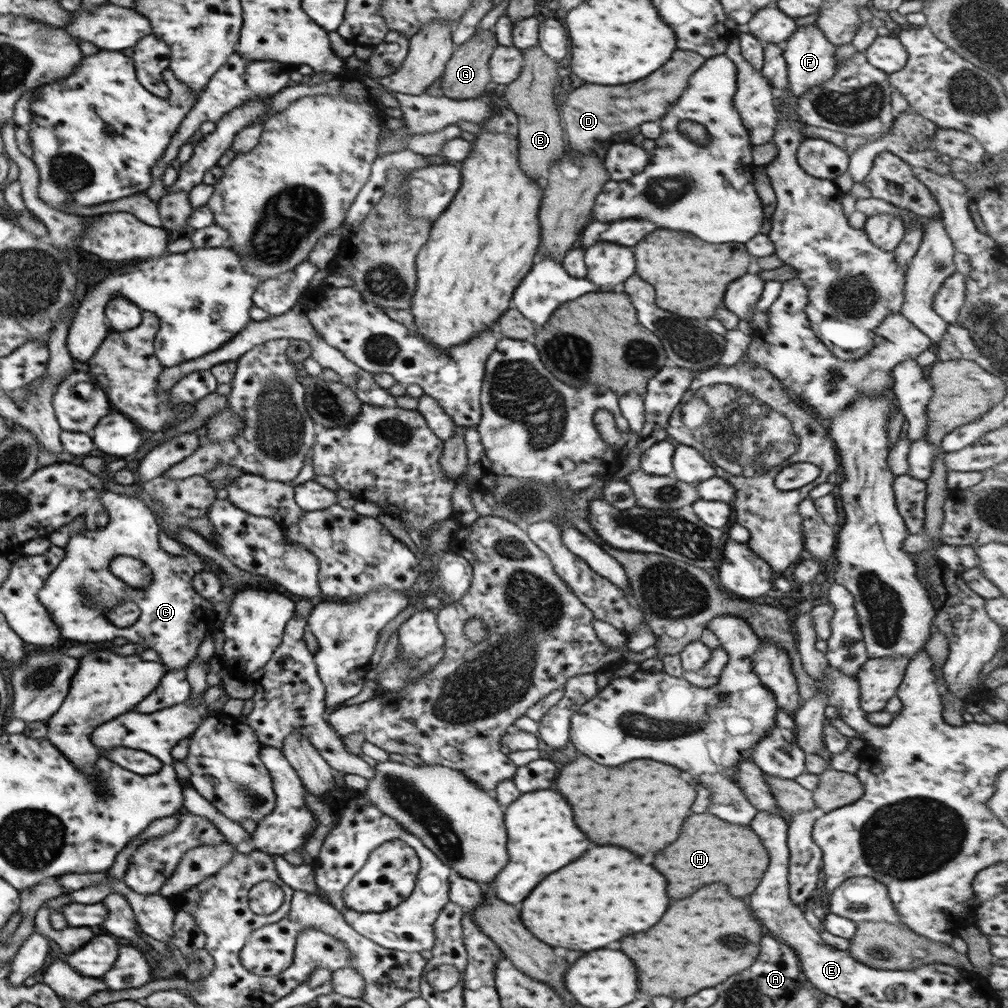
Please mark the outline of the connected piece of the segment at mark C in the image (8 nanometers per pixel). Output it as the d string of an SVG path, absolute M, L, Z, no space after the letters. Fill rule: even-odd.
M106 490L99 494L99 502L106 510L107 525L100 530L71 533L62 548L63 560L49 573L37 592L38 602L49 612L60 638L103 642L119 636L154 650L166 670L185 668L196 656L206 631L212 629L215 614L211 602L194 592L192 576L205 570L220 573L219 566L212 559L204 559L195 552L187 551L178 557L165 552L159 546L157 535L161 530L148 502ZM116 556L141 560L151 571L151 584L145 588L131 588L113 576L108 564ZM83 599L87 599L86 603ZM123 601L134 602L140 614L133 624L115 628L103 612Z

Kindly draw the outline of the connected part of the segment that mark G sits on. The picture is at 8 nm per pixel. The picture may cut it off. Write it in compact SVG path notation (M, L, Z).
M490 30L477 32L461 45L455 47L449 60L446 60L444 72L441 75L440 89L445 98L457 101L475 99L491 87L488 71L488 60L493 50L498 46L496 37Z

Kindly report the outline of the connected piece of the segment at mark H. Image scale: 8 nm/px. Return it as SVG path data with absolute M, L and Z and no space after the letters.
M691 814L683 822L679 838L673 844L669 844L667 848L663 848L661 852L657 852L651 864L669 880L667 882L667 896L669 898L681 900L681 898L689 896L691 892L695 892L695 888L699 888L701 884L709 884L709 882L723 882L733 896L743 896L743 894L753 892L753 888L759 884L759 878L763 876L765 866L767 866L767 852L761 848L759 838L749 828L725 824L723 820L719 820L711 814Z

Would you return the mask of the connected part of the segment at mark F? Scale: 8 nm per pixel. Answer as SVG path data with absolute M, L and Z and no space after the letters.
M814 24L799 26L783 43L782 57L786 62L786 77L790 93L801 96L802 92L825 82L836 71L835 46L830 44Z

